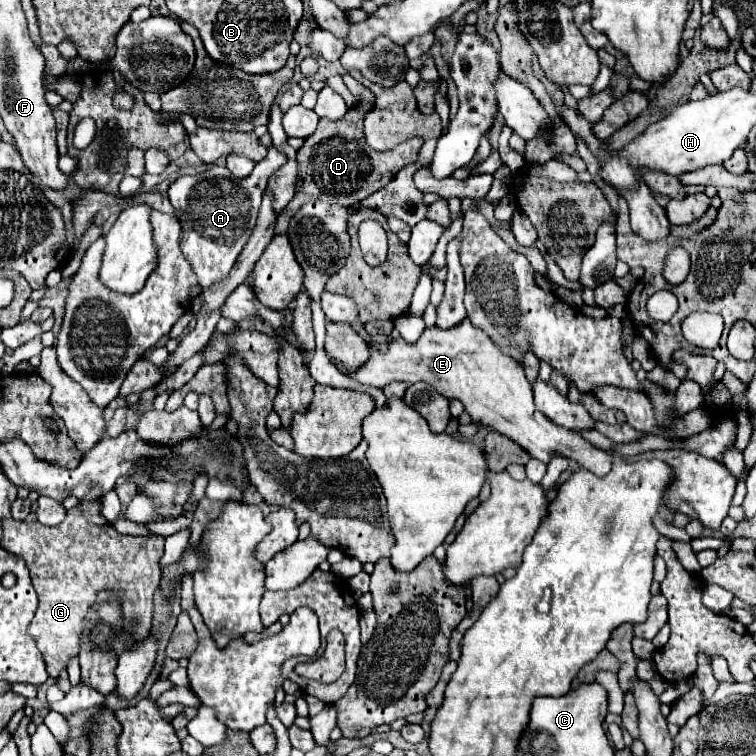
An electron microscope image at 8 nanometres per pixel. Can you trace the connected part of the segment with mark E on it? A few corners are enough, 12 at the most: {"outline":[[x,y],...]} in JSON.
{"outline":[[467,317],[393,339],[351,379],[425,381],[545,465],[611,455],[533,403],[521,365]]}

